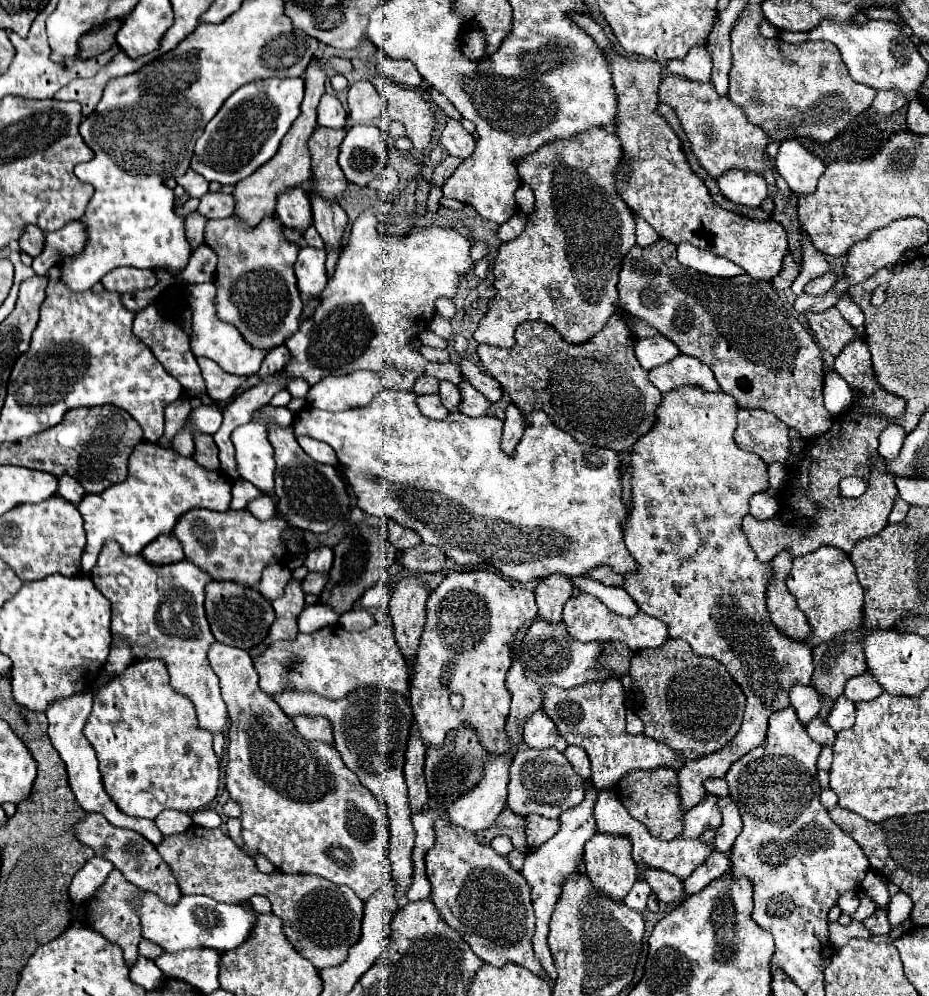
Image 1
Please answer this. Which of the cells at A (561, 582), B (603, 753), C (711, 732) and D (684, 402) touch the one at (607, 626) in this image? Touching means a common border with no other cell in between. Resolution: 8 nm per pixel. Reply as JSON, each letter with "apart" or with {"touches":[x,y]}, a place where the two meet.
{"A":{"touches":[564,607]},"B":{"touches":[623,643]},"C":{"touches":[651,647]},"D":{"touches":[657,619]}}

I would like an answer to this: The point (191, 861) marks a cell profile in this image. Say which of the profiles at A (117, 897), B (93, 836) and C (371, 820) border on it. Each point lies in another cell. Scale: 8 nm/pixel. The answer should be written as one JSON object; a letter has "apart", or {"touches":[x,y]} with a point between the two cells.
{"A":"apart","B":{"touches":[170,870]},"C":{"touches":[325,879]}}

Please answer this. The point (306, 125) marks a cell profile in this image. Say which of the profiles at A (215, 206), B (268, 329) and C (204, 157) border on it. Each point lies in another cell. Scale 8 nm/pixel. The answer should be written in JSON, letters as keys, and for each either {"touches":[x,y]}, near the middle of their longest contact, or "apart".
{"A":{"touches":[235,203]},"B":{"touches":[252,225]},"C":{"touches":[282,139]}}

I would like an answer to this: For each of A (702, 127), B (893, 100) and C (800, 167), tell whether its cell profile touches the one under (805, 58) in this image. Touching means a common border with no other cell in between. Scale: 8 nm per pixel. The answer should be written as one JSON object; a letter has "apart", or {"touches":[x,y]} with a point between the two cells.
{"A":{"touches":[747,116]},"B":{"touches":[874,99]},"C":{"touches":[789,138]}}

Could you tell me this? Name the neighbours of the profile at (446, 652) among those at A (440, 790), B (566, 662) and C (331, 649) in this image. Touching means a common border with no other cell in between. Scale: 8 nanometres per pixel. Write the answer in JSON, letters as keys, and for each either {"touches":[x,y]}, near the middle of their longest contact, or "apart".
{"A":{"touches":[460,727]},"B":{"touches":[510,703]},"C":{"touches":[409,682]}}

